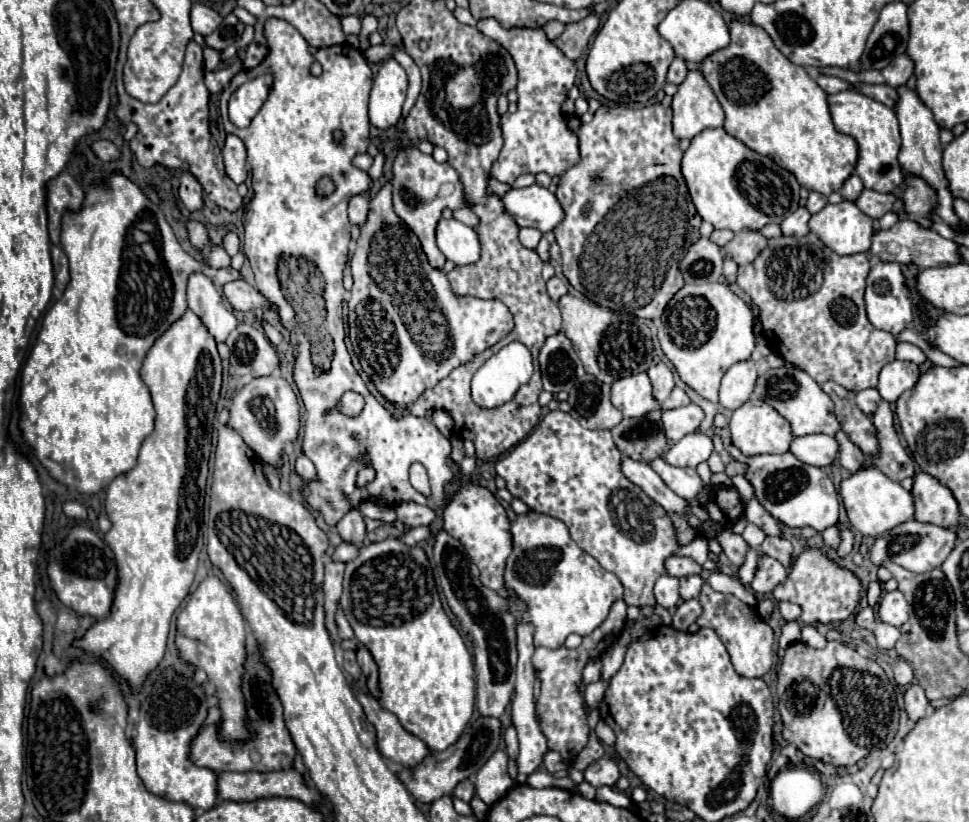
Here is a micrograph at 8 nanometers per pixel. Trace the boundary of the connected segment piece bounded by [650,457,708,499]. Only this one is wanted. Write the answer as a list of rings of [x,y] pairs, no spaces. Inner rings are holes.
[[[656,457],[650,461],[650,467],[662,477],[662,481],[684,499],[694,499],[700,491],[708,489],[708,485],[698,477],[696,469],[692,467],[674,467],[662,457]]]

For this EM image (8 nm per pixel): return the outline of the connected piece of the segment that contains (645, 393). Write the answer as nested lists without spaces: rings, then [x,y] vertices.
[[[646,373],[624,377],[612,385],[612,405],[624,413],[624,417],[642,417],[660,409],[660,403],[652,395],[652,383]]]

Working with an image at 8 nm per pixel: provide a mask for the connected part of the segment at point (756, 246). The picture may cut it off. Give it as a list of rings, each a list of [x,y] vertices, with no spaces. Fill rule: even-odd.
[[[746,229],[736,233],[736,237],[728,245],[724,245],[724,253],[730,255],[738,265],[748,265],[760,255],[760,251],[766,245],[768,245],[768,239],[762,233]]]

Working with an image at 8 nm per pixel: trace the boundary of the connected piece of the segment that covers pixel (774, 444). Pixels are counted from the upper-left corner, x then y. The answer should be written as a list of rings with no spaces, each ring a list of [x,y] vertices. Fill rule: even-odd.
[[[748,399],[740,409],[736,409],[730,417],[730,433],[732,443],[744,453],[744,455],[762,455],[762,453],[786,453],[790,449],[790,443],[794,439],[790,423],[766,401],[762,399]]]

